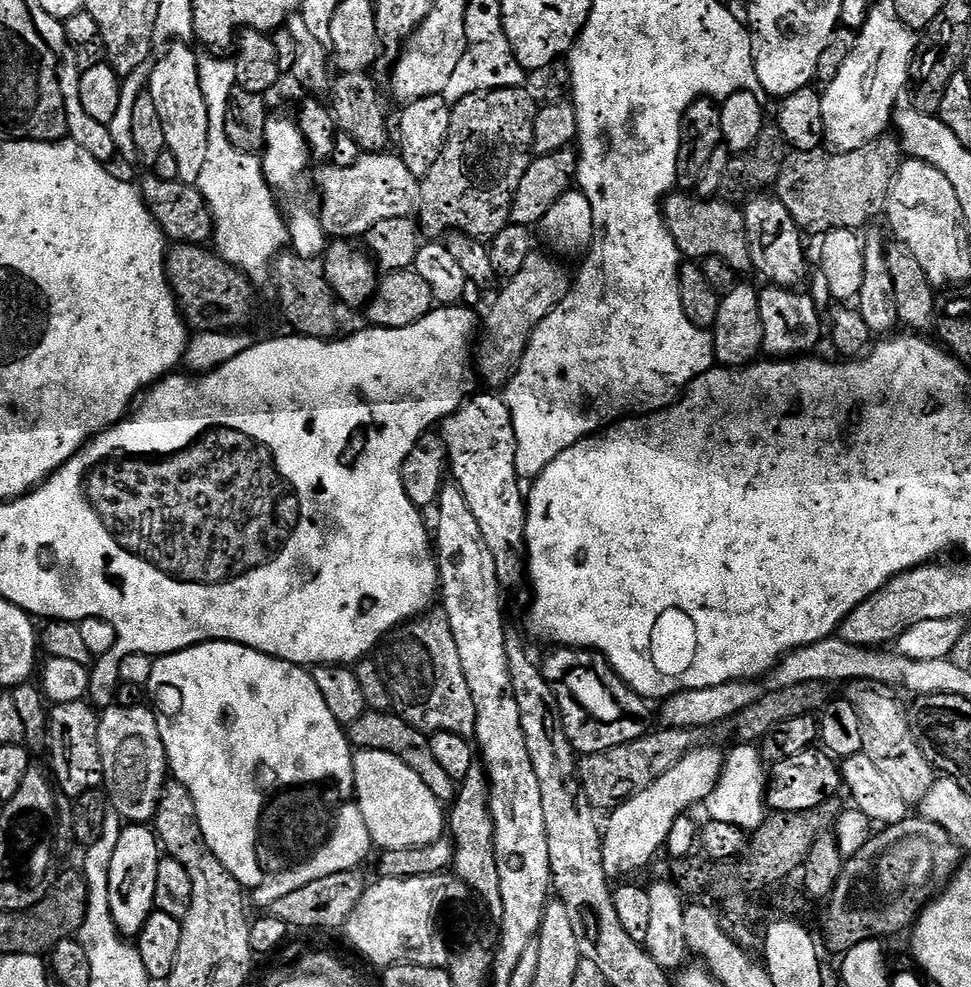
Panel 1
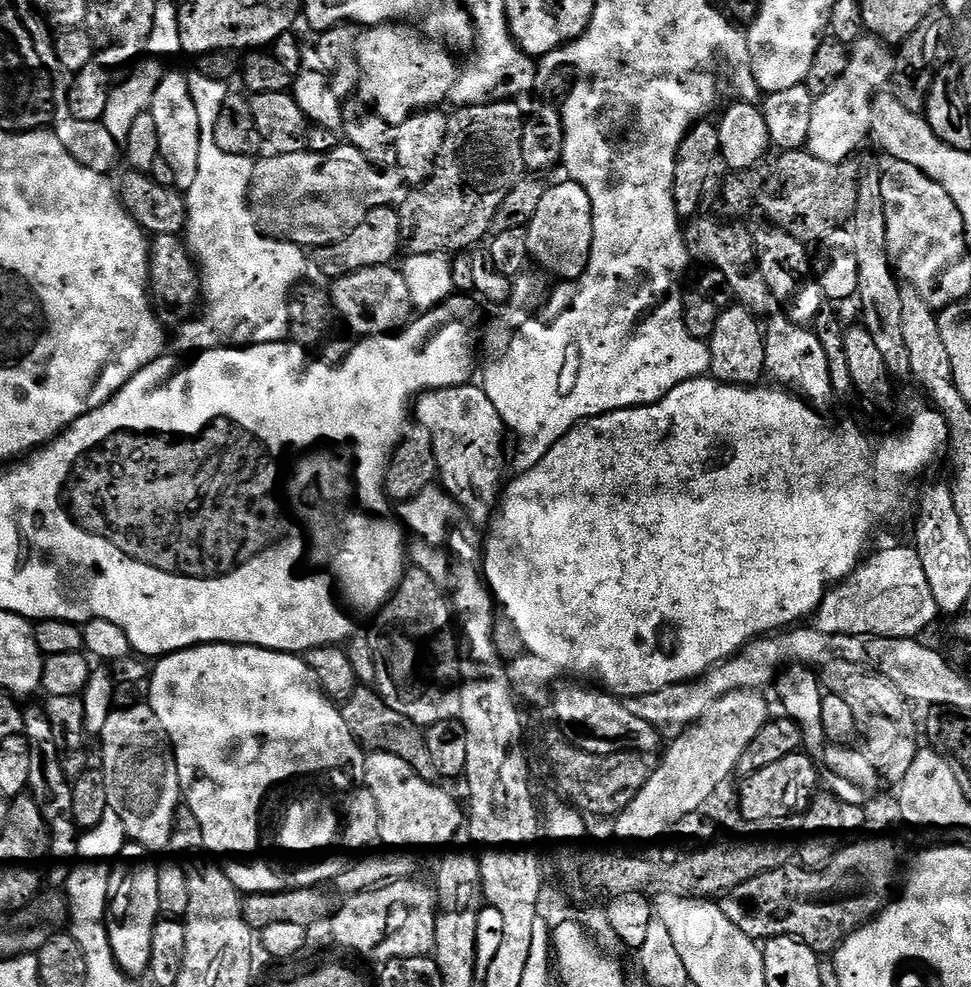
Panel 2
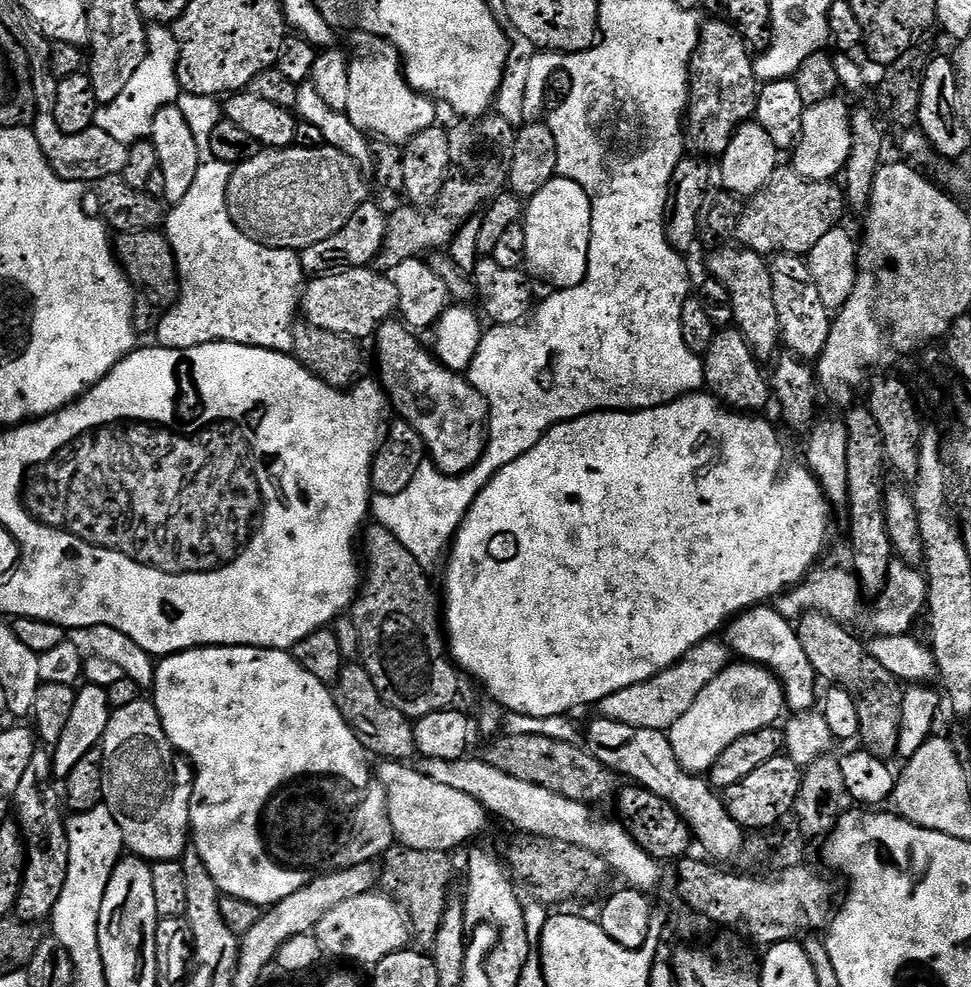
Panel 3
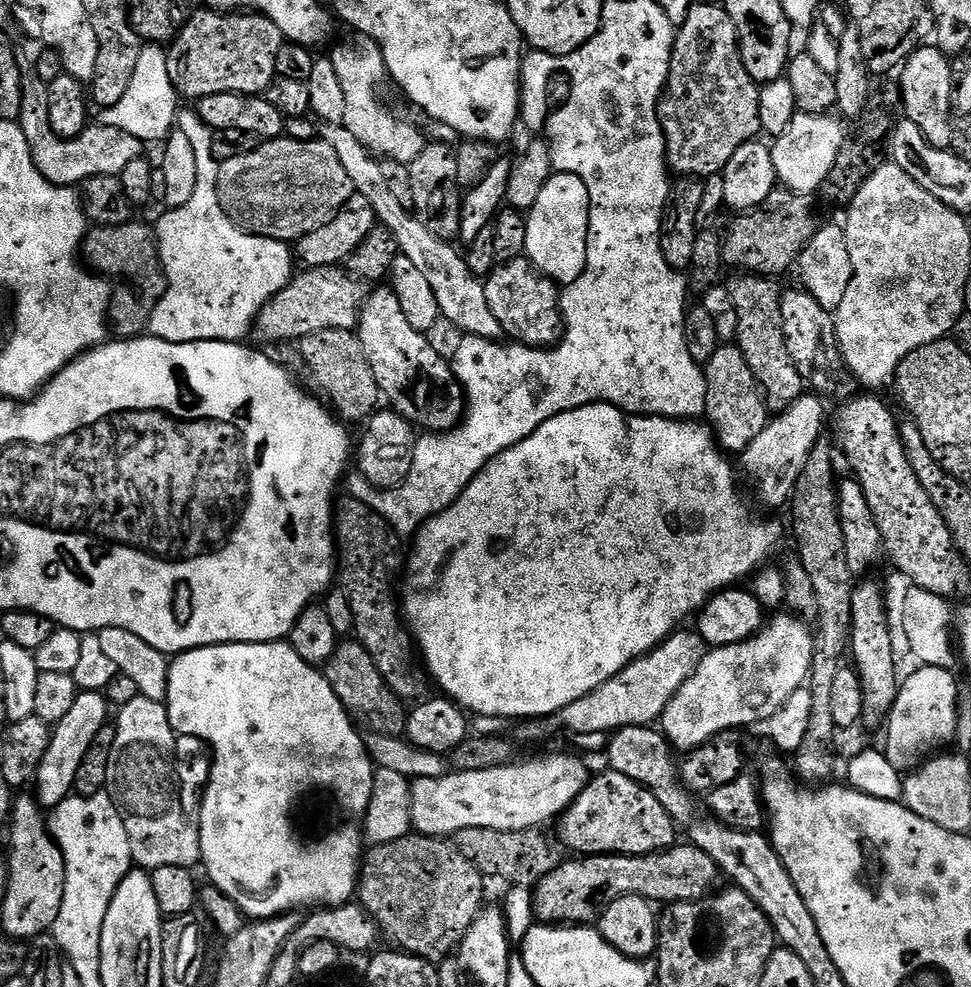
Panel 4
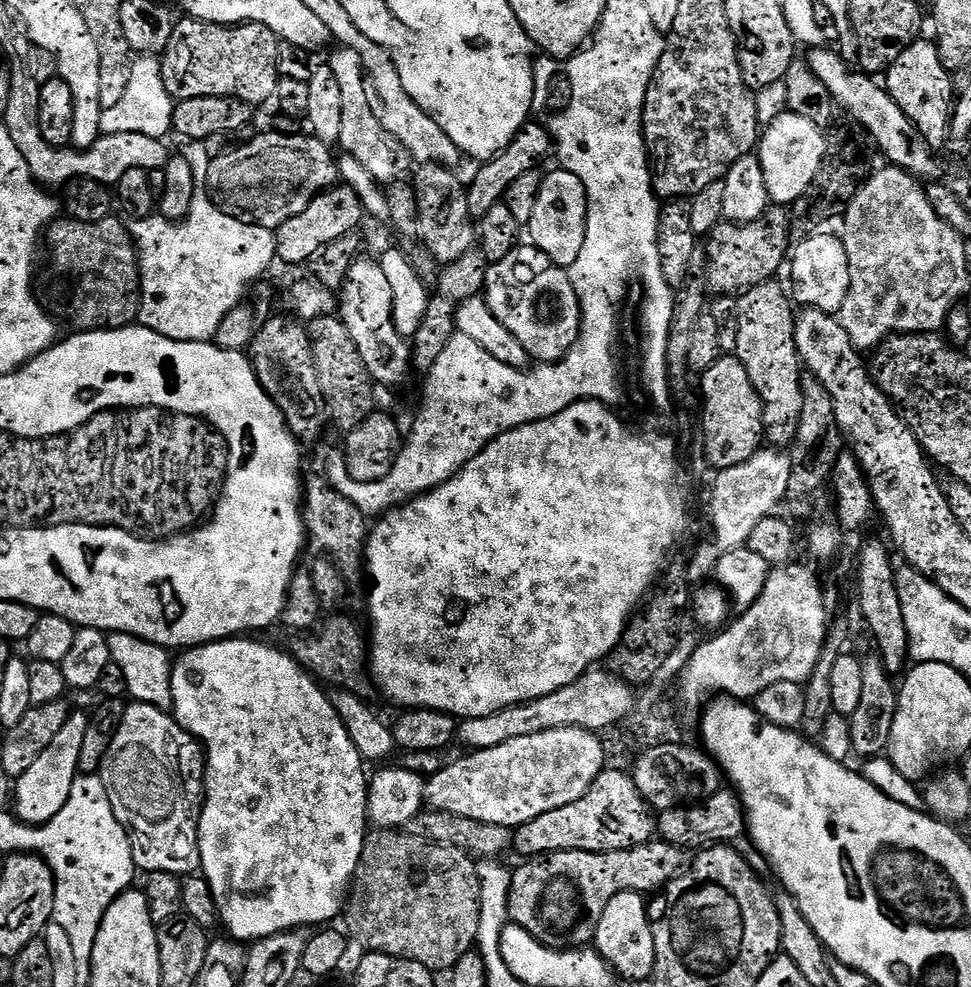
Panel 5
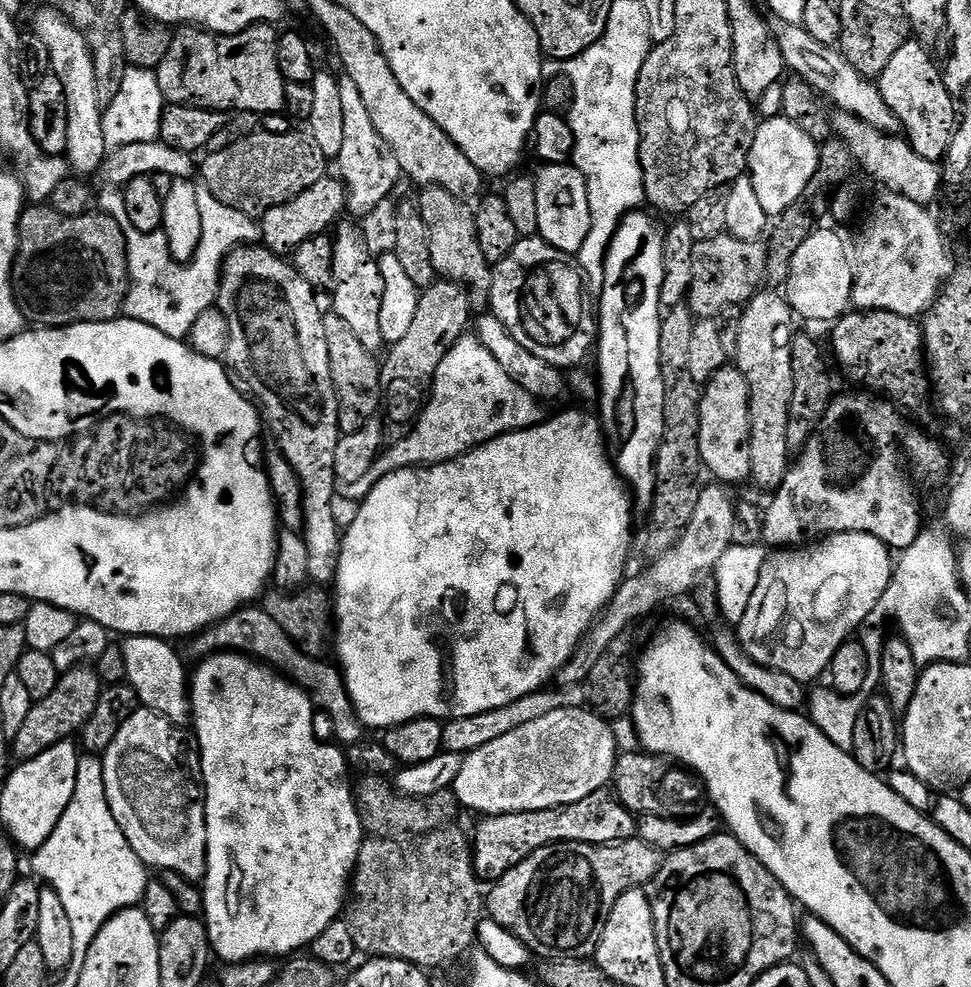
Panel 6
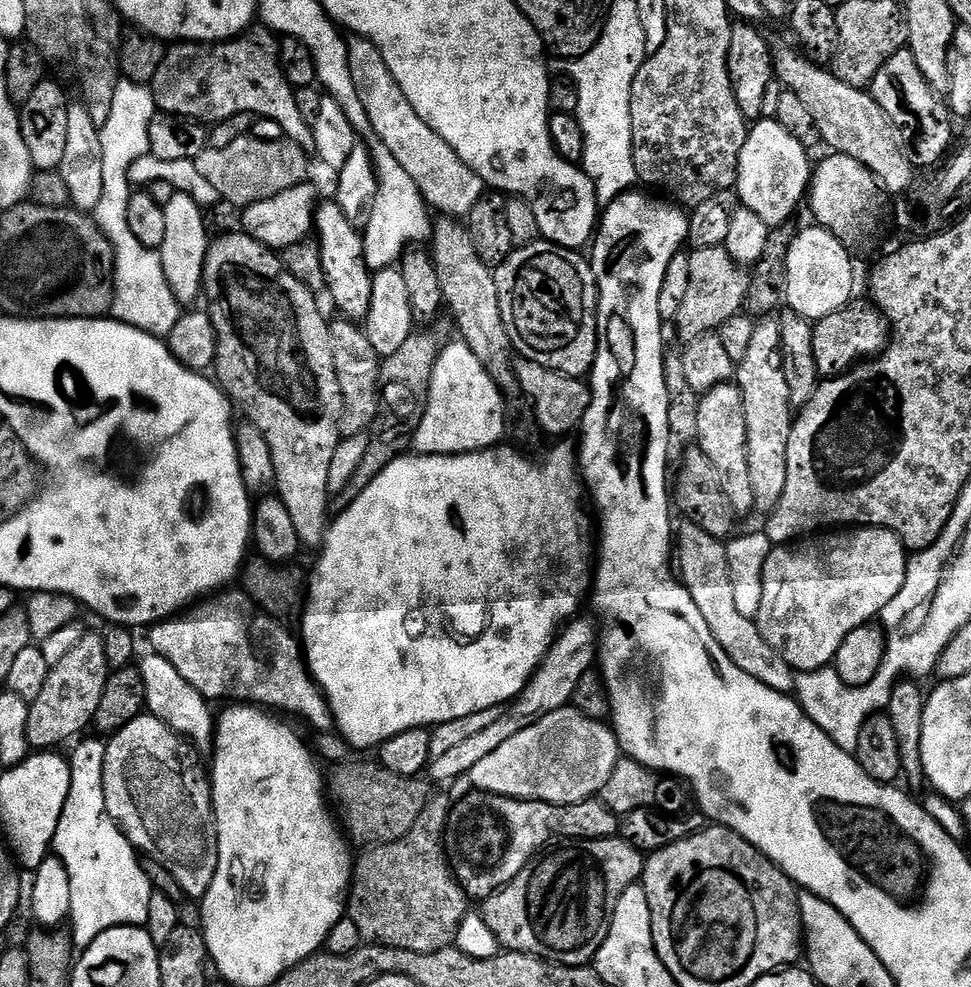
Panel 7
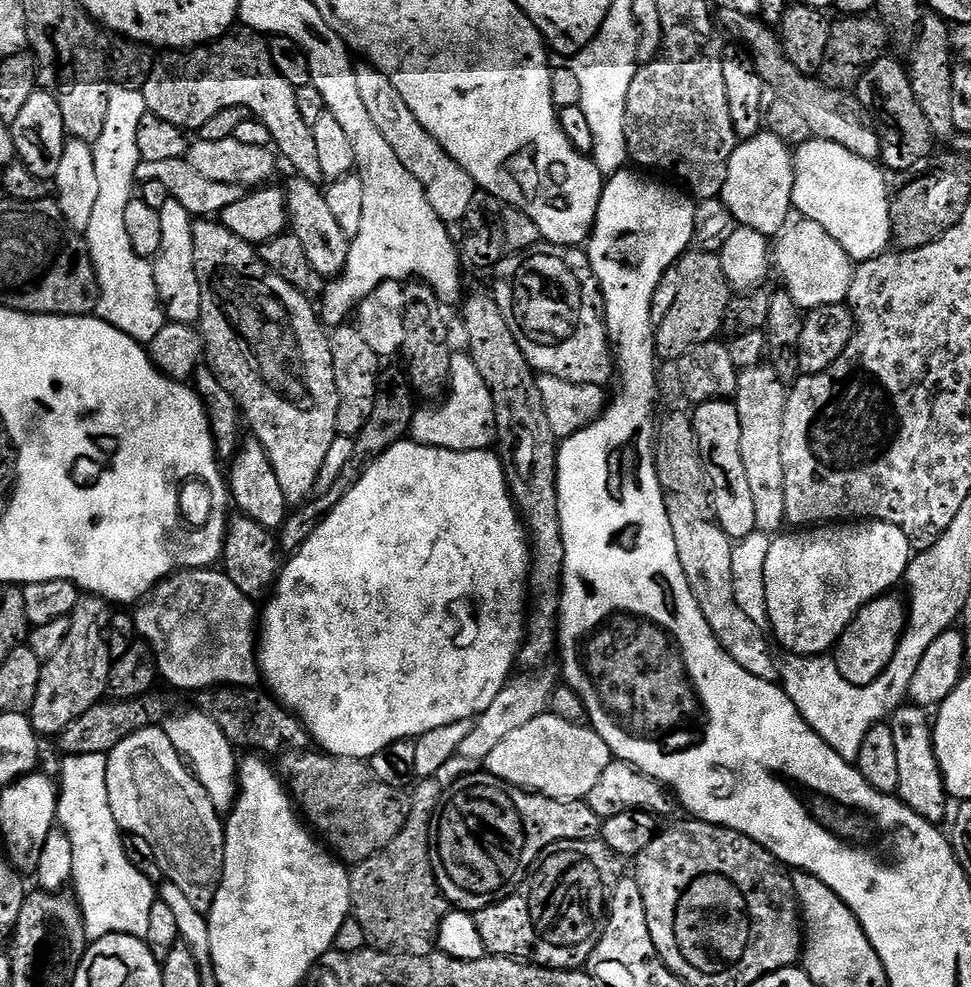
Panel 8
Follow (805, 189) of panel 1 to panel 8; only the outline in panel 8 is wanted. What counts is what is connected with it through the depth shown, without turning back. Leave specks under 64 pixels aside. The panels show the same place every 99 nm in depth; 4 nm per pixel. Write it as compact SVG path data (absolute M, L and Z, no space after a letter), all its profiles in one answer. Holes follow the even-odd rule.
M689 250L680 257L675 267L678 270L678 299L666 318L655 325L656 354L661 361L679 362L690 350L694 350L694 346L721 335L728 303L734 299L734 290L728 284L717 253Z

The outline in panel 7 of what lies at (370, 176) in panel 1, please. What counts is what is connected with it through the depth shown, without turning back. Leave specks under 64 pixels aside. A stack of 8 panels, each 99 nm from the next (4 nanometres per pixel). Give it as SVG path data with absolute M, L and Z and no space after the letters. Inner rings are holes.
M256 134L240 136L230 142L230 146L204 148L202 154L196 156L195 162L198 171L210 181L210 186L218 190L221 201L229 200L230 203L237 204L237 209L243 210L262 198L298 186L309 179L309 153L292 140L279 139L259 140Z

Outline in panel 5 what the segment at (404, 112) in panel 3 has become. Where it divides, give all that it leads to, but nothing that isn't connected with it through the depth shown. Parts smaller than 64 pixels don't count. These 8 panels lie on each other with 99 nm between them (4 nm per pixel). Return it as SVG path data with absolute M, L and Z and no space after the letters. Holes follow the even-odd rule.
M337 47L335 51L326 60L326 66L334 70L338 86L342 89L342 134L339 147L344 148L347 155L356 158L381 186L405 179L413 171L414 161L406 146L402 146L402 142L398 142L398 138L394 138L394 134L387 132L382 122L378 122L368 101L370 89L364 75L362 58L358 58L358 54L354 54L354 50L349 48Z

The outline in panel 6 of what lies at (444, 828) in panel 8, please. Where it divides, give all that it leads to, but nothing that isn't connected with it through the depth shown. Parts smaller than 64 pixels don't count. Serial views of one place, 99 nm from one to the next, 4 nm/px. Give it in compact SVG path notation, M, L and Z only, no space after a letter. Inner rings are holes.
M608 790L590 794L582 798L582 802L574 802L566 808L484 816L481 821L471 846L472 866L477 877L484 882L499 880L502 874L547 844L620 844L633 839L638 832L637 817Z

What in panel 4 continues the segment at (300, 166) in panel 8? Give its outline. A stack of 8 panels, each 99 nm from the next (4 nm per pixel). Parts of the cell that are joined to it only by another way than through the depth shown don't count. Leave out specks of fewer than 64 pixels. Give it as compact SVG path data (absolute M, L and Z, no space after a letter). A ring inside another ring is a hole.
M220 10L207 11L194 13L192 21L177 31L175 40L167 49L170 78L176 86L177 93L181 97L189 96L189 101L192 102L210 94L233 92L243 96L258 96L267 93L268 87L277 77L278 50L286 42L278 26L274 26L270 18L259 14L225 14Z

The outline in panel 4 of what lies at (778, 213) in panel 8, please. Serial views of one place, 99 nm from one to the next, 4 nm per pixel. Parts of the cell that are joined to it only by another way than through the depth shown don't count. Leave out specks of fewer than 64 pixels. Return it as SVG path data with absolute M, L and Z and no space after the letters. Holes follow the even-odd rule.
M801 112L792 119L792 125L781 136L775 137L771 149L776 179L789 192L813 194L823 189L830 170L834 170L840 147L846 142L846 135L840 129L841 121L832 119L831 115L811 116Z

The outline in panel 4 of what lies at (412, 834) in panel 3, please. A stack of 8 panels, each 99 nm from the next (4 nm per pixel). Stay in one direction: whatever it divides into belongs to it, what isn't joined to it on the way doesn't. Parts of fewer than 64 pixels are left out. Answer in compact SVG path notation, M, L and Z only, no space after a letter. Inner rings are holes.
M544 752L529 760L517 759L493 768L455 772L438 778L422 778L412 784L412 827L421 836L455 837L457 832L471 828L490 830L539 829L547 820L555 821L576 801L588 784L590 771L576 756L568 752Z

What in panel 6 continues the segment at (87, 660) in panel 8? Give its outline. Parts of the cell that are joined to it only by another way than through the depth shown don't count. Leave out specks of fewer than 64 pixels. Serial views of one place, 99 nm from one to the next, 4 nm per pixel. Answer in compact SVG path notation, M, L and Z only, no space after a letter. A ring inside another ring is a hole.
M81 666L63 673L50 698L33 703L30 714L26 714L26 723L22 725L22 730L11 737L11 755L20 762L34 759L56 743L75 737L75 732L77 735L90 718L90 714L94 714L101 691L100 676L95 667Z

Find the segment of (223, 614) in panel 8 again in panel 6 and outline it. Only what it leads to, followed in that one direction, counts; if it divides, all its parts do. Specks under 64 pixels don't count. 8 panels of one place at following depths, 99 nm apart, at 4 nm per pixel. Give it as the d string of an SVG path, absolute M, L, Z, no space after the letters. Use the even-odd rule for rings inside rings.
M245 606L241 608L233 616L228 616L220 623L204 629L191 641L191 644L196 658L207 658L222 652L239 652L267 664L269 668L283 674L311 696L313 705L323 715L324 712L328 715L328 720L332 723L332 732L337 736L335 739L341 745L359 744L365 739L366 729L354 710L348 688L344 685L343 673L339 667L335 663L327 664L327 659L307 656L289 638L286 630L282 630L282 626L278 626L278 622L274 622L274 618L270 618L270 614L264 612L263 607Z

